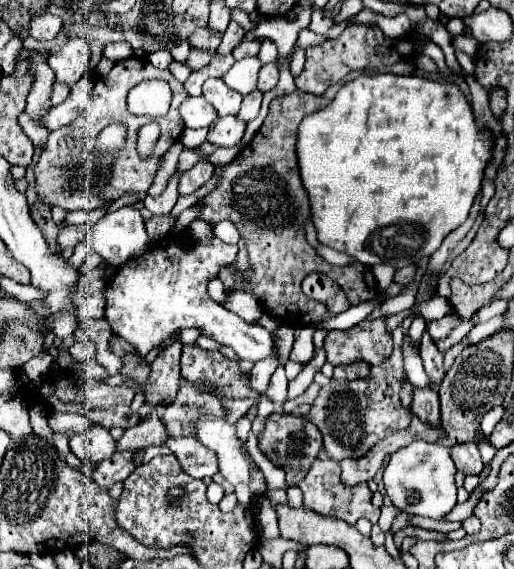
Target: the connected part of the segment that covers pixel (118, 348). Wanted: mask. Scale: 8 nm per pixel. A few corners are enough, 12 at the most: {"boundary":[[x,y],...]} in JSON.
{"boundary":[[113,335],[111,350],[119,358],[127,352],[137,352],[127,341]]}

